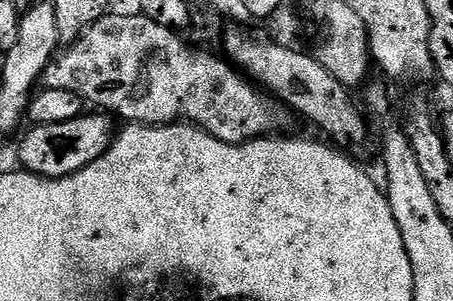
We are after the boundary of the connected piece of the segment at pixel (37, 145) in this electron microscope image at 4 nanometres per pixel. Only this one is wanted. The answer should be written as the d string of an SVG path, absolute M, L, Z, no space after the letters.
M84 113L73 121L61 121L61 125L32 126L31 132L19 143L19 159L22 170L32 171L46 179L69 177L85 165L97 161L111 147L111 140L117 134L112 116L107 113Z

